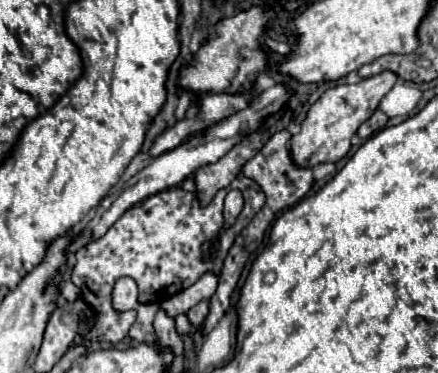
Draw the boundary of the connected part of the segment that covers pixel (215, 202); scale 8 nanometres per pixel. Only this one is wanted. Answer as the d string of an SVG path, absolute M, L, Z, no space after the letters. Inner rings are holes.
M239 173L237 179L227 189L219 191L207 207L199 203L197 193L183 191L181 187L171 187L129 207L103 237L85 243L75 253L71 281L81 289L83 301L91 309L95 309L99 317L95 329L89 333L91 341L117 343L129 333L131 325L135 322L135 310L115 311L115 307L109 305L109 291L113 289L117 279L131 277L137 283L139 303L161 303L167 297L191 287L203 273L219 273L223 255L227 255L237 235L248 224L248 220L265 205L265 201L263 189L253 179L247 179L243 173ZM231 189L241 189L245 203L235 224L225 227L223 199ZM207 241L213 243L209 257L203 251L203 243Z

